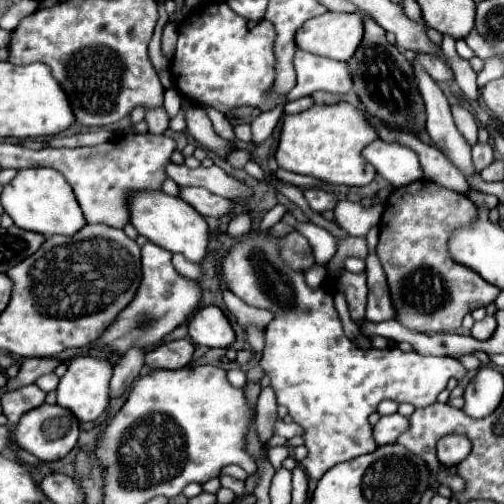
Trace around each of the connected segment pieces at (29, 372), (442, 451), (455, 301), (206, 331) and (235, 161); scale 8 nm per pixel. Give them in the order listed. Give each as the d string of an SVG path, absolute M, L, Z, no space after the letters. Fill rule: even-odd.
M28 357L28 359L20 359L20 361L22 361L22 369L20 369L18 377L8 381L8 387L18 389L18 387L24 387L24 385L30 385L38 379L38 375L52 373L54 367L58 365L56 359L32 359L32 357Z
M444 435L438 443L438 459L444 465L458 465L462 459L468 457L472 443L466 435Z
M426 179L394 189L386 201L380 219L380 239L376 253L388 277L390 299L396 321L420 333L456 331L466 313L488 307L500 289L480 279L476 271L456 263L448 255L448 239L452 231L470 225L476 219L476 205L462 193L440 187Z
M216 305L200 307L188 321L188 333L196 345L230 347L234 343L232 325Z
M238 149L228 156L227 162L232 167L241 169L244 168L249 159L250 157L247 151Z

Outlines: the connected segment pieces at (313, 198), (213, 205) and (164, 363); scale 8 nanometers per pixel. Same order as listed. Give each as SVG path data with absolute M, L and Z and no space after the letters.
M316 187L304 189L304 197L306 197L306 201L310 203L312 209L334 209L336 203L338 203L334 193L328 193L328 191L322 191L322 189L316 189Z
M180 187L178 197L192 205L204 217L222 217L228 215L232 209L232 201L214 195L204 187Z
M178 339L170 343L162 343L146 353L146 365L152 369L182 369L192 361L194 345L188 339Z

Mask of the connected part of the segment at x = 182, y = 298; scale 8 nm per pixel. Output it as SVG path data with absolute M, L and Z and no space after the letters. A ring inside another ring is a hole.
M146 243L142 247L142 283L134 297L134 301L118 315L118 319L106 329L106 333L96 341L102 345L108 345L118 351L118 355L124 355L134 345L140 345L142 349L150 349L158 345L168 333L172 333L180 323L184 323L196 309L198 301L202 299L202 291L196 281L180 277L172 263L172 253L164 251L162 247L154 243Z

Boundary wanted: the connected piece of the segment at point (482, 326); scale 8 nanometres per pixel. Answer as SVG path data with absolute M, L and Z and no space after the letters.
M486 315L482 321L476 321L474 327L470 329L472 337L484 341L484 339L490 339L490 335L496 331L496 319L494 315Z

